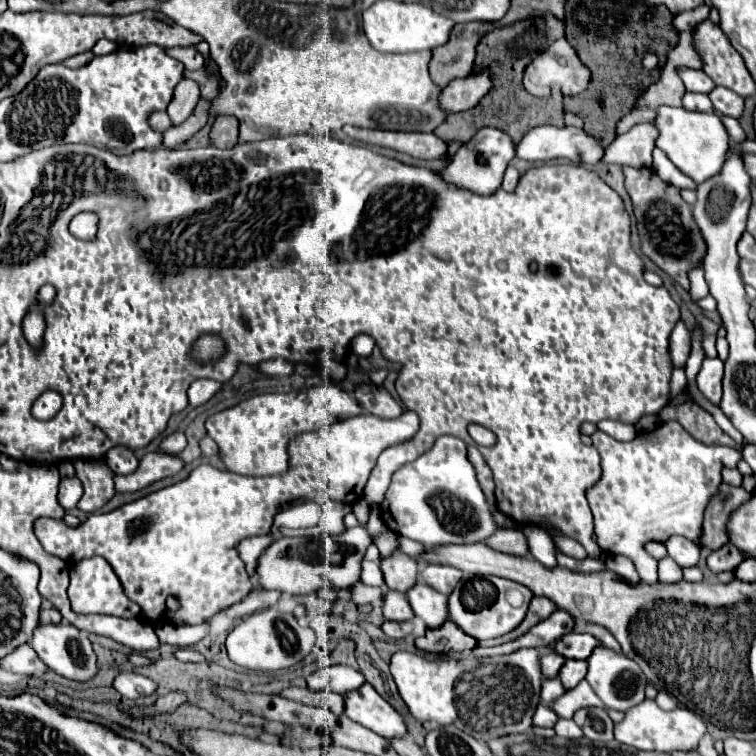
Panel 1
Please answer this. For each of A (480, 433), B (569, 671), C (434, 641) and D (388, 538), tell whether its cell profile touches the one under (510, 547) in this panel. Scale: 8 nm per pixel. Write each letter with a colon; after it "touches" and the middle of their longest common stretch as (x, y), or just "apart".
A: apart
B: apart
C: apart
D: apart

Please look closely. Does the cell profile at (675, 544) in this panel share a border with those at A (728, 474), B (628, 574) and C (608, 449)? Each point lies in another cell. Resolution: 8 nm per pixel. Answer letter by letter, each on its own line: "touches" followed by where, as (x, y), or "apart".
A: apart
B: apart
C: touches (684, 537)

